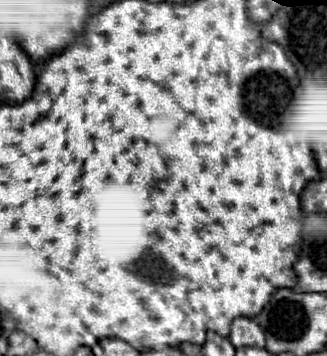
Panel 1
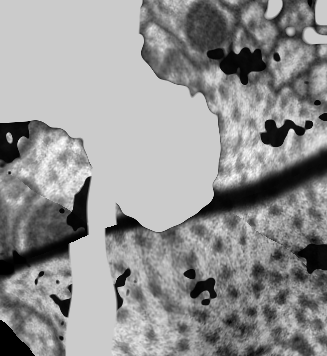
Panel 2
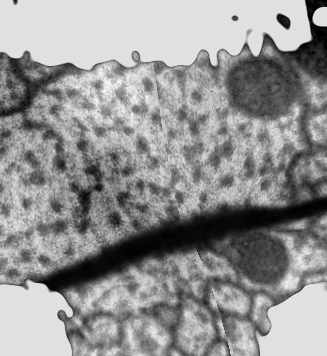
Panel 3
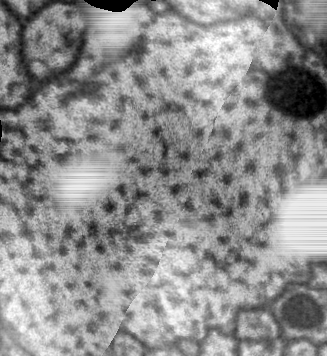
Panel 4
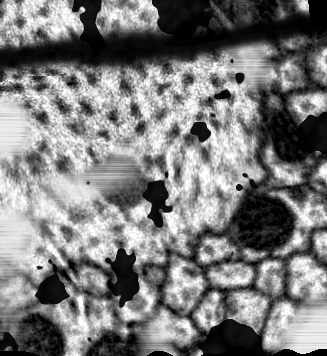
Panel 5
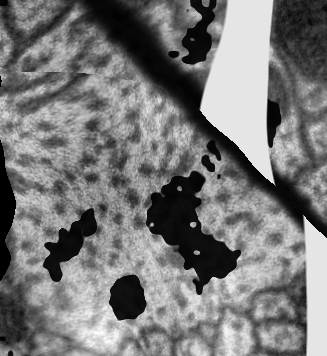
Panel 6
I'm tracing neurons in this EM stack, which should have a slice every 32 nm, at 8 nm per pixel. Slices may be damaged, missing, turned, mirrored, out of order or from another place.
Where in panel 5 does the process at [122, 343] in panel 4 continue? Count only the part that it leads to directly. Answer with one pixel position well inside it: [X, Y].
[87, 278]

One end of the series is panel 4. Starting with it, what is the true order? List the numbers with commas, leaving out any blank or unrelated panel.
4, 2, 6, 1, 3, 5

